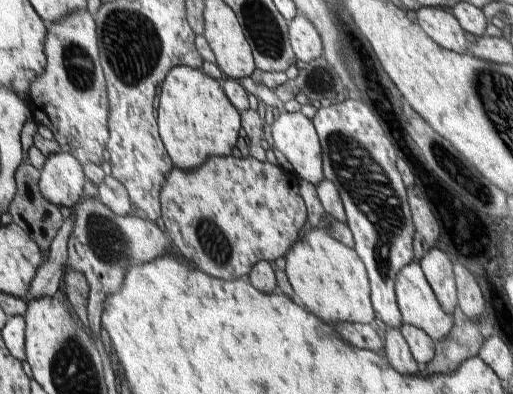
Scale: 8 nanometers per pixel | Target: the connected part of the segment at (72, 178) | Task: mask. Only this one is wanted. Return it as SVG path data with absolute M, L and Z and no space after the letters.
M63 151L46 157L40 171L42 196L56 206L73 206L83 199L86 175L82 162Z

